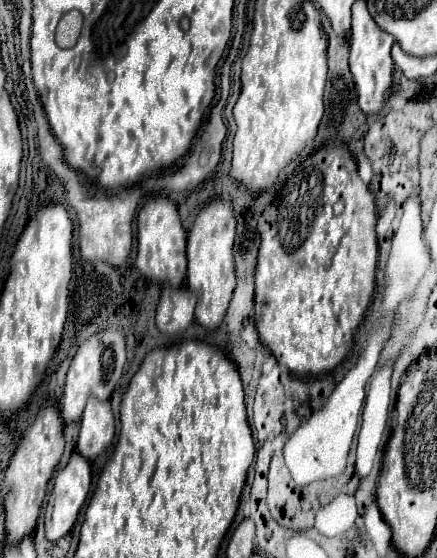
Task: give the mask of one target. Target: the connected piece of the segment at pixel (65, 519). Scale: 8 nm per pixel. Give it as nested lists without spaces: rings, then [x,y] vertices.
[[[77,451],[63,471],[57,473],[45,513],[45,535],[57,541],[71,531],[91,489],[91,467]]]

